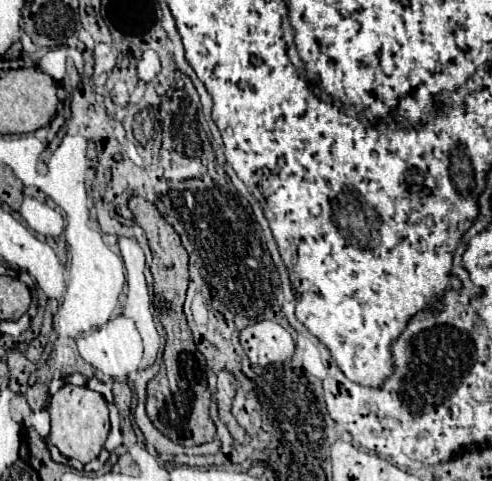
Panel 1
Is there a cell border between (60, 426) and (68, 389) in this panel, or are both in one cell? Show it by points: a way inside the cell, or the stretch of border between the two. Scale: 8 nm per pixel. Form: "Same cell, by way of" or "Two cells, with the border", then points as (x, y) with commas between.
Same cell, by way of (63, 403)

